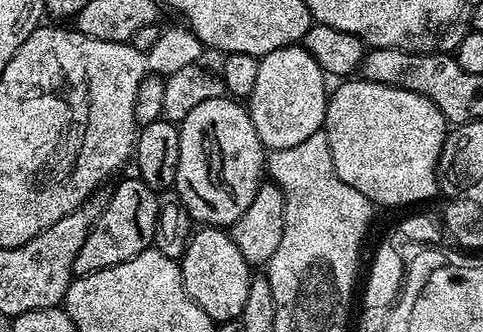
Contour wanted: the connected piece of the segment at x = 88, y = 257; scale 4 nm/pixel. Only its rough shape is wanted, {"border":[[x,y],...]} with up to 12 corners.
{"border":[[139,177],[111,188],[73,276],[153,246],[161,200]]}

